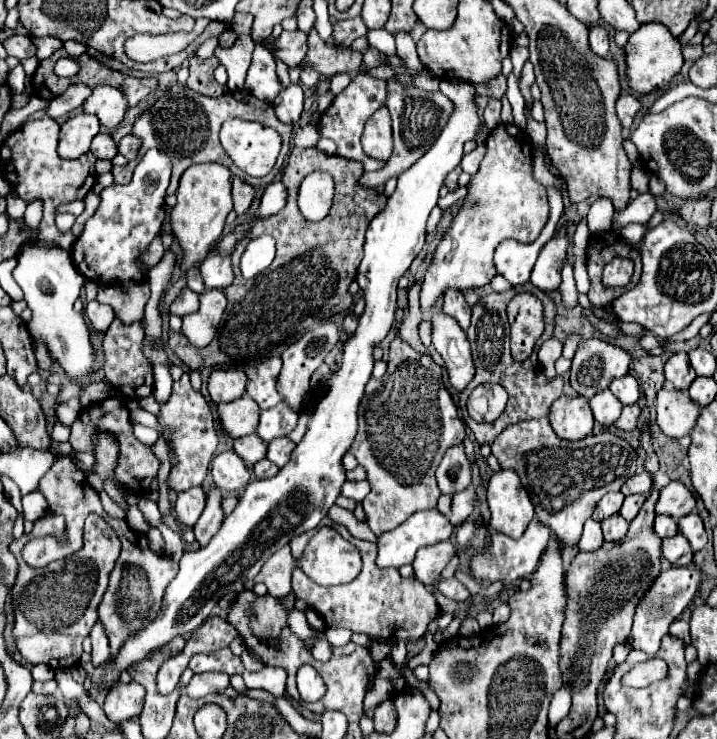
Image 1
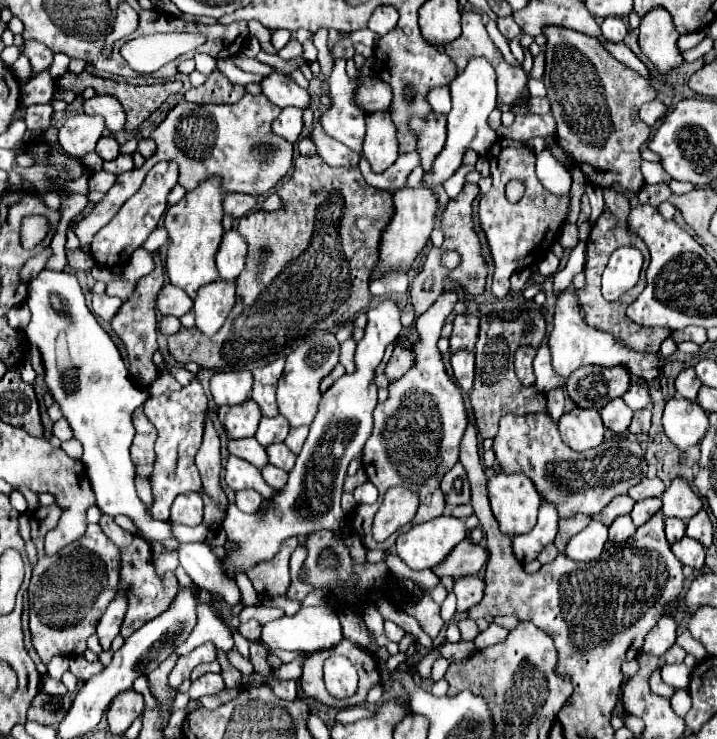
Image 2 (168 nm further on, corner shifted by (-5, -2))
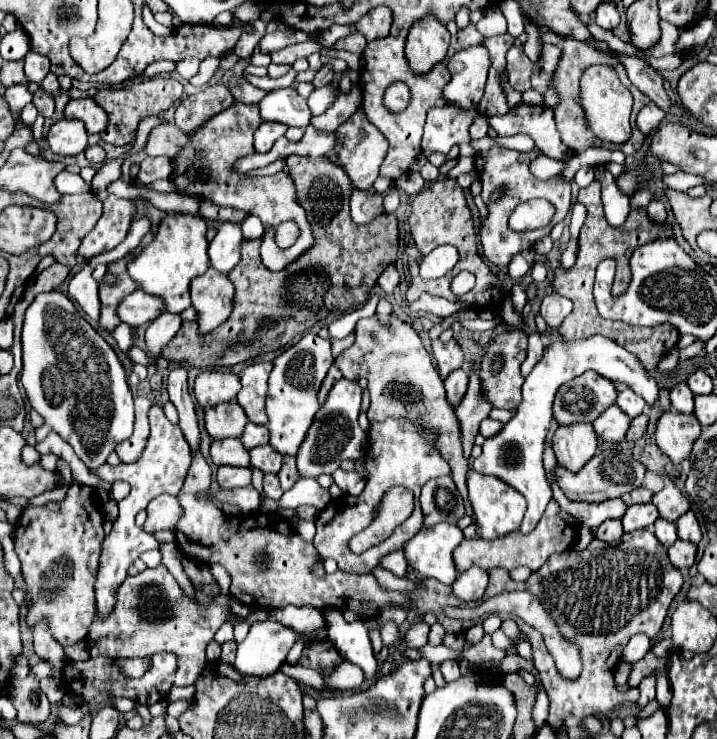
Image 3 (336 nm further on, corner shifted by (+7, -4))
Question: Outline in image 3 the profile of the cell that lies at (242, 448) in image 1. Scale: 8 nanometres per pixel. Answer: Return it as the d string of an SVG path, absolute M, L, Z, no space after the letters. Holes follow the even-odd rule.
M240 439L212 441L210 455L216 465L234 465L234 467L248 467L250 465L248 451L244 449Z

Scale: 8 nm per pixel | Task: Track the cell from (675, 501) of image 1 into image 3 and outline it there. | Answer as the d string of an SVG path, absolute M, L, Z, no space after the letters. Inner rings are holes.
M664 475L662 479L664 479L664 489L654 493L652 503L658 507L662 519L678 521L678 517L682 517L690 509L690 503L668 475Z

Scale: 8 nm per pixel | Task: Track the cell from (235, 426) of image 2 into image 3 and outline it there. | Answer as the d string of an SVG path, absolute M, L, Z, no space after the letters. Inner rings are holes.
M228 401L208 407L204 421L206 421L206 431L210 433L212 439L228 439L242 435L248 417L236 401Z

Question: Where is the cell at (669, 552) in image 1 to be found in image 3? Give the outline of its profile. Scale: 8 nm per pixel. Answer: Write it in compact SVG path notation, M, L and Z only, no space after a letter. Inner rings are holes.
M678 539L672 547L668 547L668 557L670 557L670 563L674 567L690 569L694 565L694 559L696 559L696 545L692 545L690 541Z

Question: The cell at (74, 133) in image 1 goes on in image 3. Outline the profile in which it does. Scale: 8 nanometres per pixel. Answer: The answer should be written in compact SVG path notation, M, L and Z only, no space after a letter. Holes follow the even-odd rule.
M60 119L50 127L46 141L56 155L78 155L88 147L88 133L82 121Z

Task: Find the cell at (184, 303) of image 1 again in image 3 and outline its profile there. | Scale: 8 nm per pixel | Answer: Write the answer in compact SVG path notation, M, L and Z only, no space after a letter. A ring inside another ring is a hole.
M144 291L130 293L128 297L124 297L124 301L118 307L118 317L132 327L142 327L154 321L162 313L164 313L164 301Z

